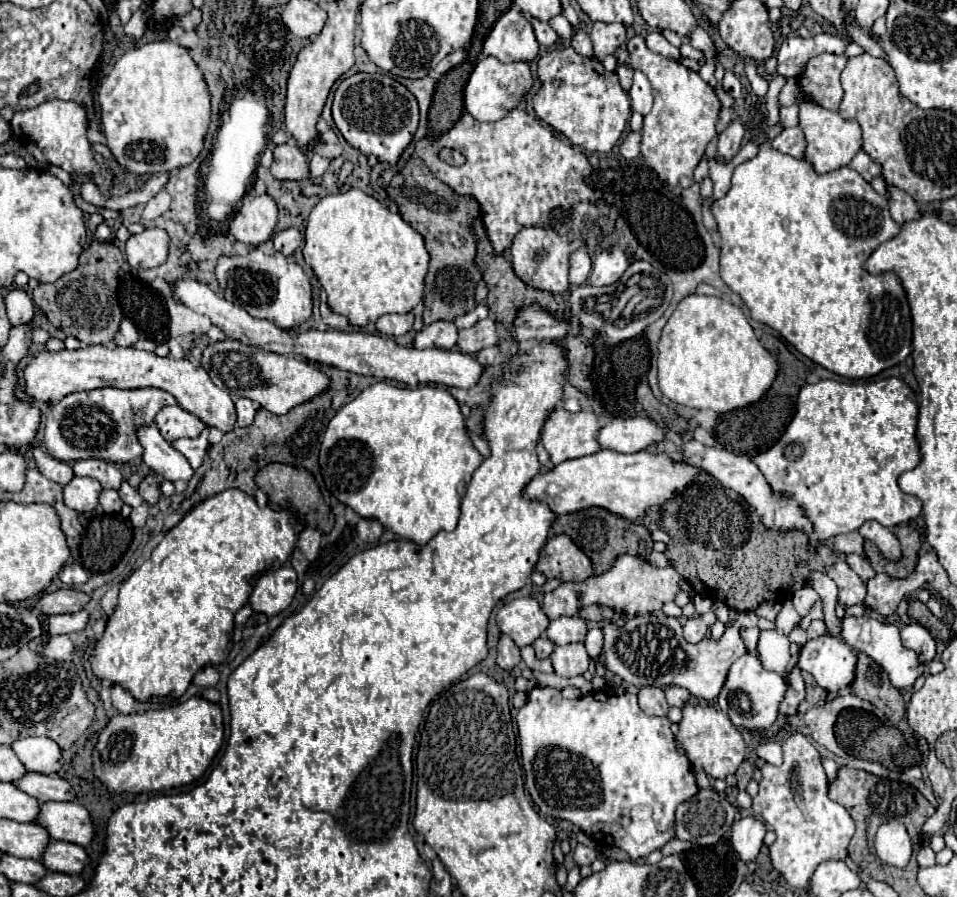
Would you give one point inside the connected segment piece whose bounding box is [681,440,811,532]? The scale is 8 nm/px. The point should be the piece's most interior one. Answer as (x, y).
(736, 471)

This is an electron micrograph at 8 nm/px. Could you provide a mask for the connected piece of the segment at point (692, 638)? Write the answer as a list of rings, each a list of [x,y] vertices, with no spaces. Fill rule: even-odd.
[[[689,618],[685,622],[685,626],[683,626],[683,632],[685,632],[685,640],[687,642],[697,644],[697,642],[701,642],[707,636],[709,628],[707,628],[707,624],[701,618]]]

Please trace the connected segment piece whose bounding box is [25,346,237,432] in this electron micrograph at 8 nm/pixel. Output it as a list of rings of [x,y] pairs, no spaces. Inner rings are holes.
[[[87,346],[75,352],[59,350],[59,352],[39,352],[25,366],[25,394],[37,402],[57,404],[71,392],[93,390],[93,388],[161,388],[173,394],[179,406],[193,416],[201,418],[207,426],[217,426],[221,432],[231,432],[237,424],[235,404],[231,396],[217,388],[209,374],[203,368],[193,368],[187,358],[171,360],[159,358],[153,352],[143,352],[135,348],[107,348],[107,346]]]

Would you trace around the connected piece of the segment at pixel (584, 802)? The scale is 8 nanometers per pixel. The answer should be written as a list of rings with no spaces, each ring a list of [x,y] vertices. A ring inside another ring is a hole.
[[[535,686],[529,696],[527,696],[527,704],[517,712],[515,716],[517,720],[517,728],[519,728],[519,746],[521,746],[521,764],[525,770],[525,786],[533,798],[533,802],[539,806],[543,816],[551,816],[557,820],[569,820],[573,824],[577,824],[587,836],[591,836],[595,842],[603,844],[603,846],[617,846],[623,848],[633,860],[637,858],[645,858],[649,856],[649,852],[665,846],[671,838],[673,838],[673,826],[675,826],[675,808],[689,800],[691,796],[697,794],[697,784],[691,772],[691,764],[685,756],[677,754],[675,748],[675,740],[673,740],[673,732],[671,732],[671,722],[667,718],[655,718],[655,716],[647,716],[639,706],[637,706],[637,696],[635,694],[625,694],[625,696],[615,696],[609,692],[593,692],[575,700],[567,700],[563,698],[563,694],[555,688],[541,688]]]

